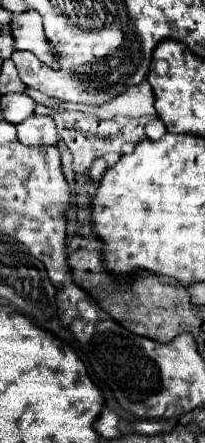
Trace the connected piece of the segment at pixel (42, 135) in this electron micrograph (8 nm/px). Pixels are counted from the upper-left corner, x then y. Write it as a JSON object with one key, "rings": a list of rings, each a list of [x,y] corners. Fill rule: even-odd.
{"rings":[[[31,115],[17,125],[17,137],[21,143],[35,147],[35,145],[55,145],[59,141],[57,125],[51,115]]]}

